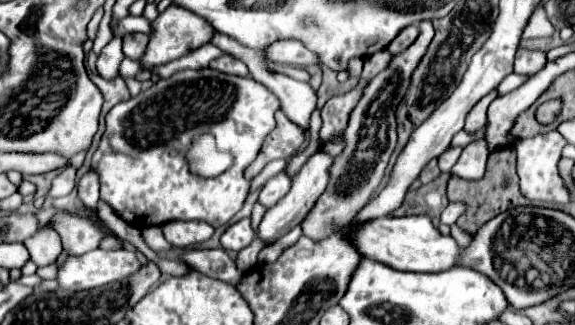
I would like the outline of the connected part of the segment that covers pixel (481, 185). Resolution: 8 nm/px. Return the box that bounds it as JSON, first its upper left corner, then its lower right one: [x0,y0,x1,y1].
[448,148,528,234]

